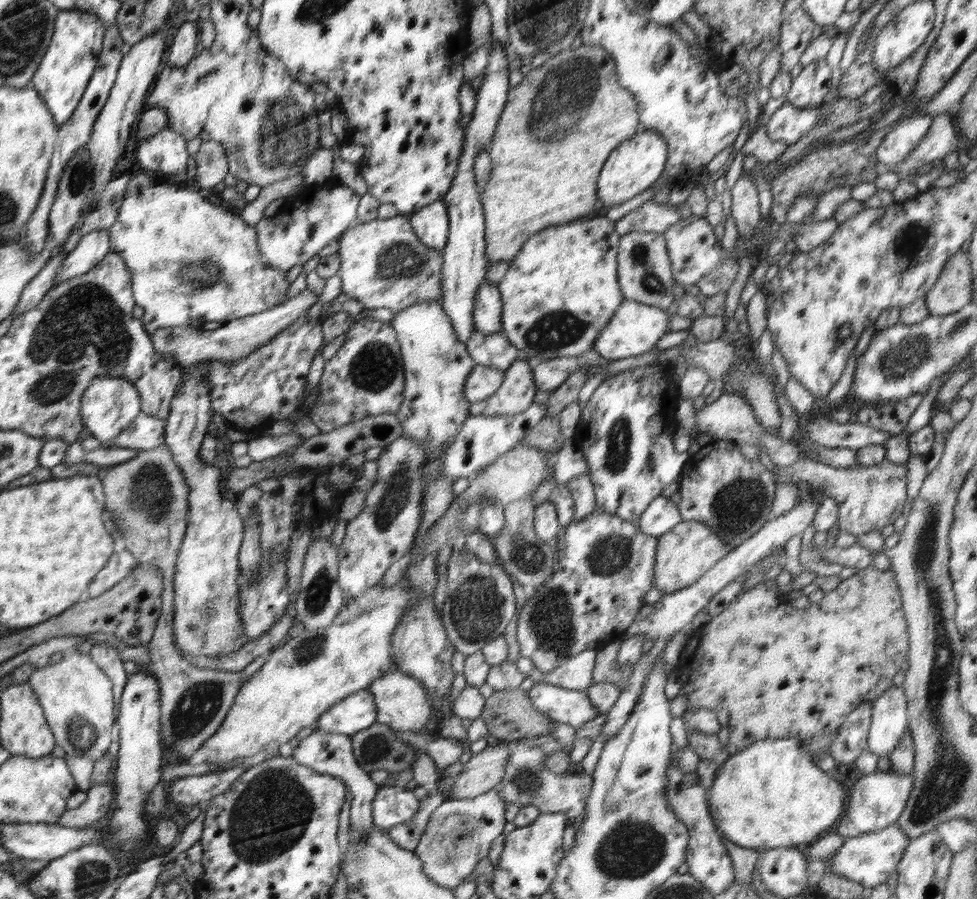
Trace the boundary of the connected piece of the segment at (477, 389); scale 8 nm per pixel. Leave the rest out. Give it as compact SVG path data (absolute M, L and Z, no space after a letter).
M476 364L465 382L466 400L474 403L487 399L500 388L504 377L503 370Z

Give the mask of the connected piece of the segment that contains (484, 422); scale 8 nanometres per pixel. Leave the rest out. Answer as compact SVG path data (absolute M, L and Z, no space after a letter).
M534 402L524 412L516 416L468 416L464 425L461 426L460 432L453 438L453 442L441 456L441 471L444 476L454 480L474 476L485 465L494 462L505 452L518 446L521 438L526 436L526 433L536 427L536 424L539 424L544 418L546 418L545 404L538 405Z

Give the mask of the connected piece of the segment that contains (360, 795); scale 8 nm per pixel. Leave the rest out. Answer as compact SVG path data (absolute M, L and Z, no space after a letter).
M316 728L308 737L300 741L298 747L294 748L292 757L296 762L299 762L299 764L307 765L309 768L314 769L315 772L341 778L346 783L346 786L348 786L350 792L352 792L350 829L357 835L362 836L374 828L372 803L380 787L370 779L368 773L364 772L364 770L356 764L352 752L351 735L340 734L339 732L324 732Z

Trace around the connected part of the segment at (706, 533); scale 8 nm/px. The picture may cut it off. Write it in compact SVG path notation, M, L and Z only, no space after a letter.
M695 520L679 522L672 530L657 537L653 587L666 595L686 588L690 584L694 584L731 550L731 546L724 544L707 524Z

